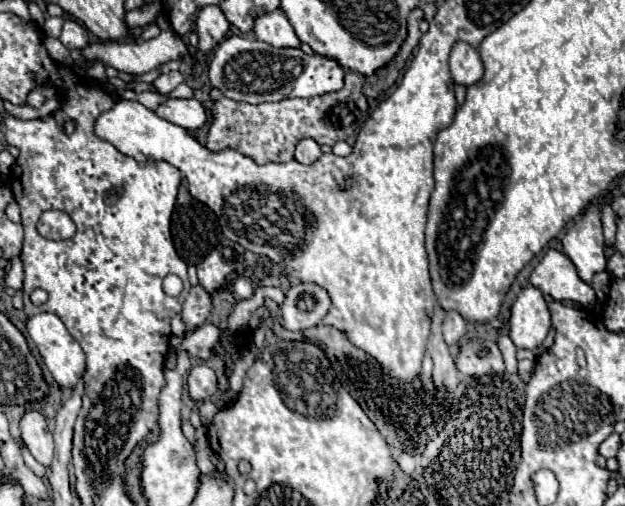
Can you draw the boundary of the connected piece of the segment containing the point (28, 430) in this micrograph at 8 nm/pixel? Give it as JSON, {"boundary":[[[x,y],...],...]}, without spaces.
{"boundary":[[[27,412],[21,420],[21,432],[33,458],[41,462],[45,468],[51,468],[55,444],[53,444],[51,432],[47,430],[45,418],[39,412]]]}

